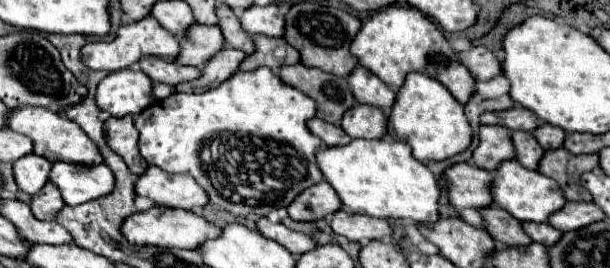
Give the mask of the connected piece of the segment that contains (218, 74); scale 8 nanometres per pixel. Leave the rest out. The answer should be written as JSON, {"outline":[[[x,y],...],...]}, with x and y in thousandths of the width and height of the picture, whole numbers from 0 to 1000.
{"outline":[[[367,179],[348,216],[338,254],[331,261],[331,291],[321,291],[318,306],[298,306],[289,321],[289,343],[334,343],[341,328],[361,321],[367,299],[374,299],[380,276],[390,269],[397,224],[403,201],[397,187]]]}

